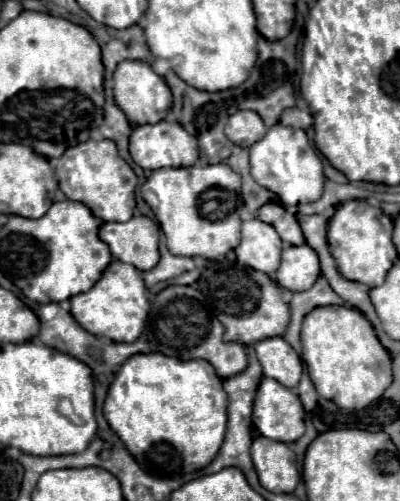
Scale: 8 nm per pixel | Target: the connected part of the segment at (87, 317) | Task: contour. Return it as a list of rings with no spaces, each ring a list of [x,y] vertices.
[[[111,261],[97,285],[93,285],[93,289],[75,295],[69,301],[71,315],[83,329],[97,337],[107,337],[111,341],[135,341],[140,337],[149,313],[145,283],[133,265],[123,261]]]

